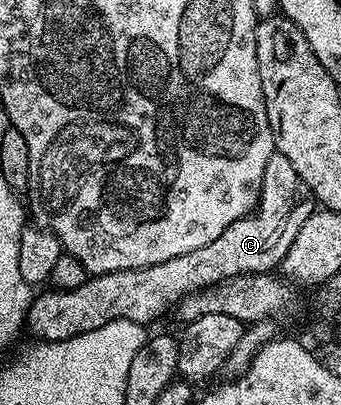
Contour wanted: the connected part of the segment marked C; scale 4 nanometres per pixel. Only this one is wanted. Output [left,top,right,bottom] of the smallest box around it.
[24,153,315,343]

